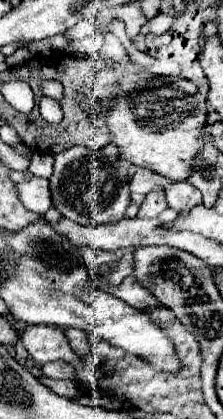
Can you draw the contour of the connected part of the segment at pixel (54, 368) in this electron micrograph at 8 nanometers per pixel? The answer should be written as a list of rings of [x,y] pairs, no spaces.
[[[51,361],[51,363],[41,365],[41,373],[51,379],[69,379],[69,381],[75,379],[73,367],[69,363],[61,363],[61,361]]]

